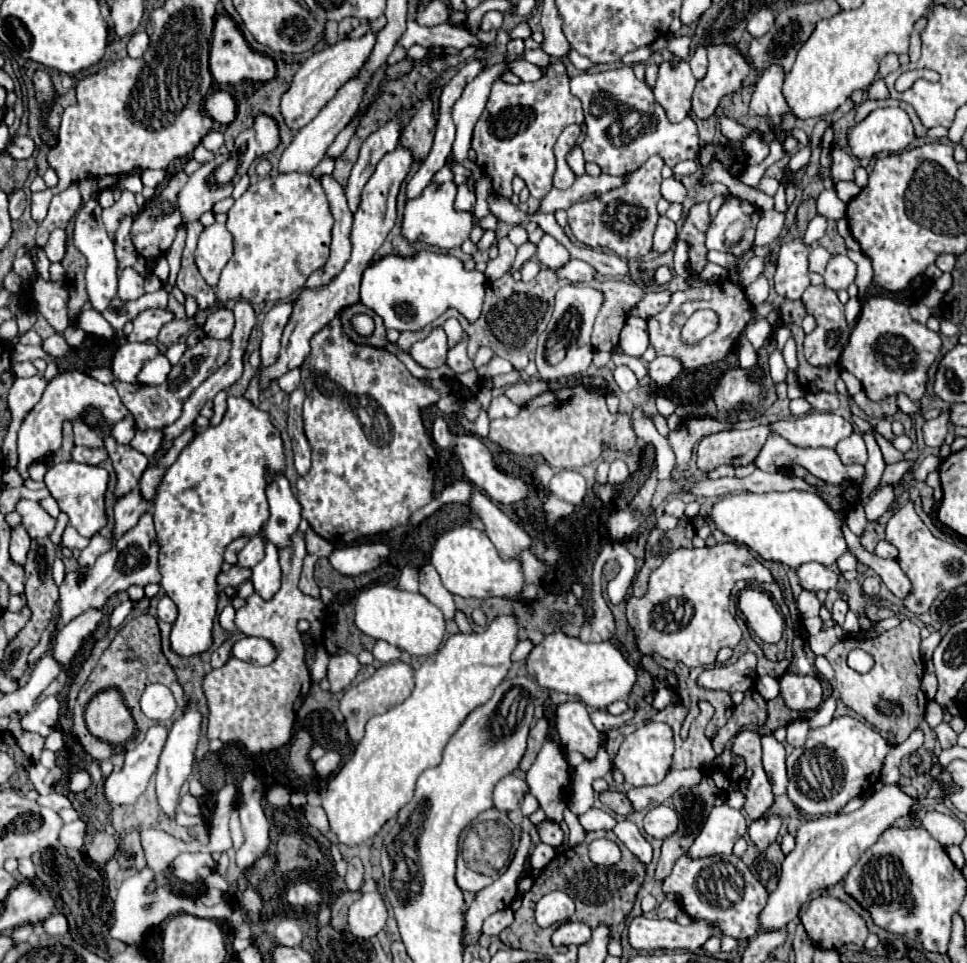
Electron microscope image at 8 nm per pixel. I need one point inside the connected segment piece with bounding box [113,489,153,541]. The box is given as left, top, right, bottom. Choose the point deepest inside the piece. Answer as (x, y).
(130, 507)

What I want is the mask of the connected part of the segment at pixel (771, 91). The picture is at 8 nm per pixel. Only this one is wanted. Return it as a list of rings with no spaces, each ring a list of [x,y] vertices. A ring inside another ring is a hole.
[[[777,63],[767,67],[763,75],[759,77],[753,97],[751,97],[751,109],[759,117],[767,117],[771,121],[779,121],[781,115],[789,111],[783,95],[781,95],[781,85],[783,85],[785,71]]]

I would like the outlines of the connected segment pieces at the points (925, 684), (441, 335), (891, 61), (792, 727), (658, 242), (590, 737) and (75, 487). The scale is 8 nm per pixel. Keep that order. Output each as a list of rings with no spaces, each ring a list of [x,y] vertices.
[[[927,673],[921,680],[921,689],[929,699],[933,699],[937,693],[937,677],[933,673]]]
[[[433,329],[433,333],[411,347],[411,357],[425,369],[437,369],[447,361],[447,337],[443,329]]]
[[[891,53],[891,55],[883,57],[883,61],[881,61],[881,65],[879,65],[879,75],[885,77],[885,75],[897,71],[897,69],[899,69],[899,57],[897,57],[895,53]]]
[[[795,719],[787,725],[787,743],[791,743],[793,747],[803,747],[805,739],[807,739],[807,731],[809,725],[805,719]]]
[[[665,215],[659,217],[657,223],[657,231],[655,231],[655,239],[653,239],[653,251],[655,253],[667,253],[671,249],[671,245],[677,239],[677,227],[671,219],[667,219]]]
[[[565,701],[555,707],[555,727],[565,749],[593,757],[599,749],[599,731],[593,727],[587,707],[581,701]]]
[[[57,463],[47,469],[45,485],[53,499],[57,501],[59,509],[67,513],[69,525],[73,525],[83,537],[93,537],[105,523],[105,489],[107,489],[109,473],[99,465],[85,465],[85,463]]]

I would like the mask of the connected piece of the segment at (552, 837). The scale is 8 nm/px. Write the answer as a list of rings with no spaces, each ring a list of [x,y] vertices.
[[[541,821],[537,825],[537,833],[539,833],[539,839],[551,847],[559,847],[563,841],[565,841],[565,835],[561,831],[561,827],[553,821]]]

